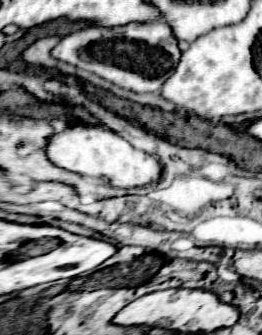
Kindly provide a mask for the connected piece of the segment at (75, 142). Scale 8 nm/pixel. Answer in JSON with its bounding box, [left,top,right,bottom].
[47,126,163,188]

